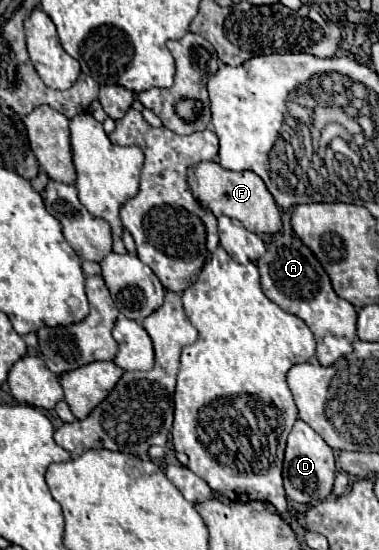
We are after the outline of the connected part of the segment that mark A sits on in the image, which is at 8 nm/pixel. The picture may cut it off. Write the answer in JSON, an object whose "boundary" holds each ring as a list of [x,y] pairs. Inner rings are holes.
{"boundary":[[[277,233],[269,241],[265,253],[257,259],[257,267],[265,295],[281,309],[301,317],[315,335],[317,361],[321,365],[333,365],[339,357],[353,351],[357,311],[333,291],[327,271],[323,271],[319,259],[311,255],[311,249],[297,235]]]}

